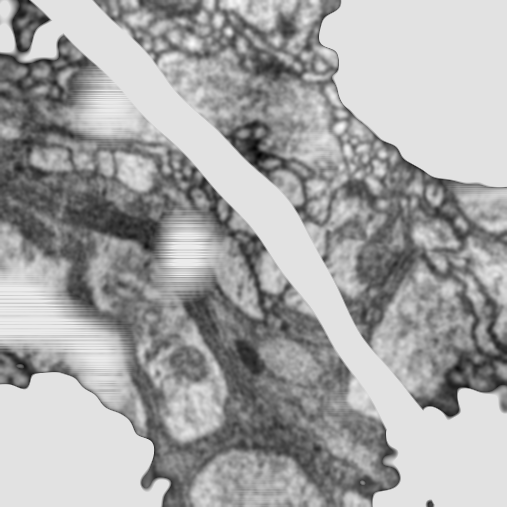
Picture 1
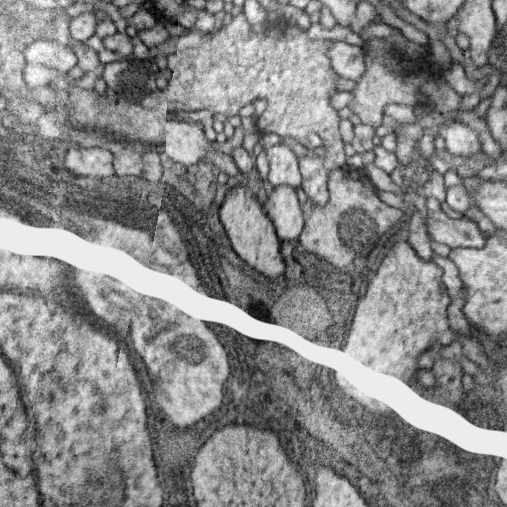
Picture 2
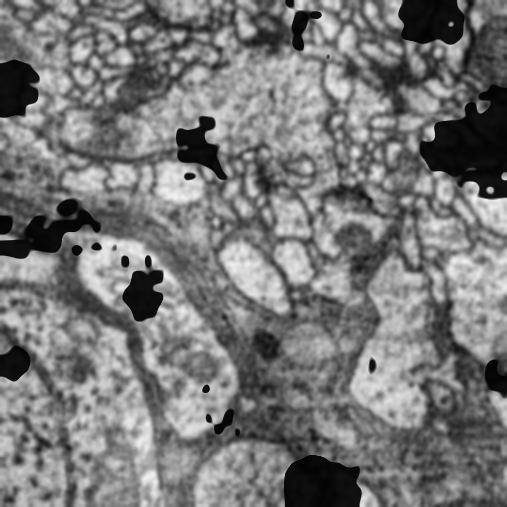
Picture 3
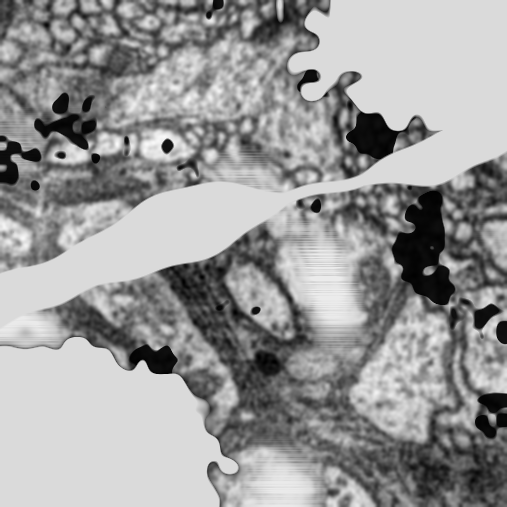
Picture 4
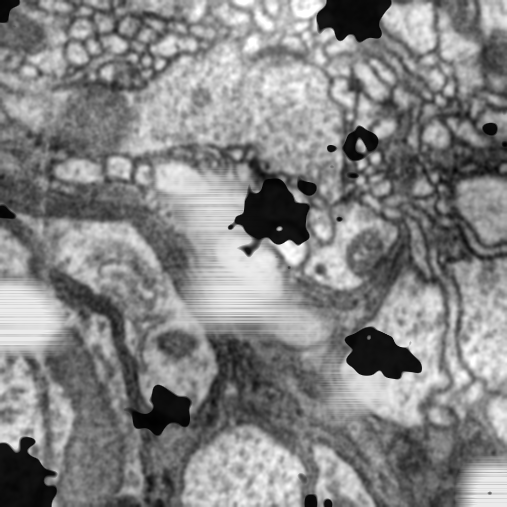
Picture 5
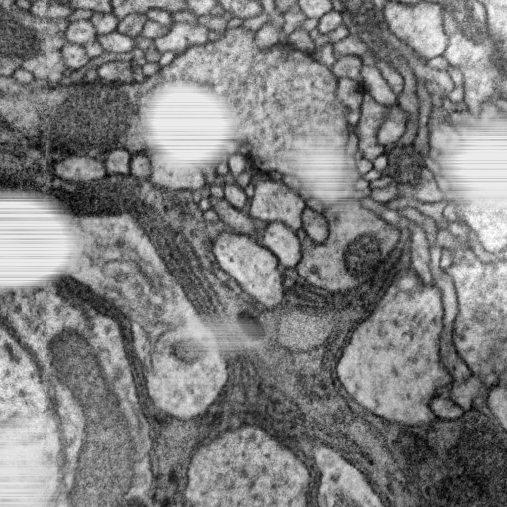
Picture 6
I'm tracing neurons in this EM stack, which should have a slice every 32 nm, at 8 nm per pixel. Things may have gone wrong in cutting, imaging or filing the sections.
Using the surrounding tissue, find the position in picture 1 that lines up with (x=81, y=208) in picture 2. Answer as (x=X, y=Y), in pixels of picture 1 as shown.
(x=81, y=220)

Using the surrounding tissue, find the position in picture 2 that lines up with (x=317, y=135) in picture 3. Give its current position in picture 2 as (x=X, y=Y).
(x=324, y=111)

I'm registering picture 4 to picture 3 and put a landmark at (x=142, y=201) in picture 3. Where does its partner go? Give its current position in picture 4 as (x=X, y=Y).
(x=125, y=164)

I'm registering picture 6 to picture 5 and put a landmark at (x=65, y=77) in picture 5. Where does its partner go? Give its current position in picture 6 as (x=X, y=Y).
(x=61, y=81)

